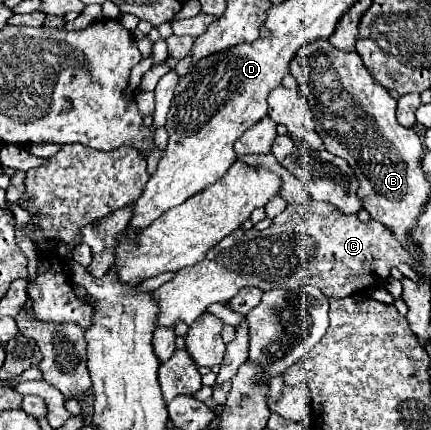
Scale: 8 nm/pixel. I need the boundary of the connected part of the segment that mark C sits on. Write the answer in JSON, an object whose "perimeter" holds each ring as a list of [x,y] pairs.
{"perimeter":[[[313,201],[313,205],[307,205],[307,207],[305,207],[305,205],[287,205],[285,211],[279,213],[279,215],[273,219],[271,227],[267,227],[265,231],[255,231],[255,229],[245,231],[245,229],[239,227],[237,231],[233,231],[231,235],[227,235],[217,247],[213,247],[213,251],[209,251],[201,263],[195,263],[193,267],[185,267],[185,271],[177,271],[175,277],[173,277],[171,281],[163,283],[159,289],[155,289],[155,291],[151,293],[151,297],[153,297],[155,303],[159,305],[157,327],[159,327],[159,325],[161,325],[161,327],[175,327],[175,323],[179,323],[179,321],[191,325],[203,311],[207,311],[207,307],[209,307],[211,303],[227,303],[231,297],[235,297],[235,295],[237,295],[243,287],[247,287],[247,285],[259,287],[259,289],[263,289],[263,291],[271,291],[271,289],[295,289],[295,287],[303,287],[303,285],[315,285],[315,287],[319,287],[327,297],[347,297],[347,295],[355,295],[355,293],[359,293],[359,291],[365,291],[365,289],[369,289],[369,287],[379,287],[379,285],[385,281],[385,277],[389,277],[389,269],[395,267],[395,265],[399,265],[399,263],[409,263],[409,265],[413,267],[411,255],[393,239],[393,235],[391,235],[391,231],[389,231],[387,227],[381,227],[379,221],[373,221],[373,219],[371,219],[369,223],[361,223],[357,215],[341,213],[341,211],[339,211],[337,207],[333,207],[331,203]]]}

